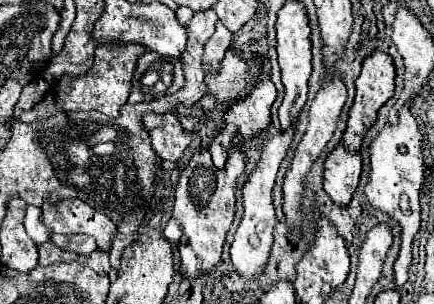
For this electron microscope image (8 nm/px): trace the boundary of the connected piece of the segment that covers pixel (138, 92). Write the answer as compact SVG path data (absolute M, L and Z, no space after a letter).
M146 51L138 59L132 79L132 93L128 103L154 101L172 95L184 87L184 71L178 59L168 59L156 51Z

